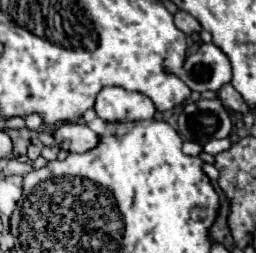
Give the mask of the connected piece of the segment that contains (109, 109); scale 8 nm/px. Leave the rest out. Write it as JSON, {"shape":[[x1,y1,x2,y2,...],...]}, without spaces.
{"shape":[[118,86,102,88,96,96,94,110,106,122,142,122,152,120,156,114,148,96]]}

